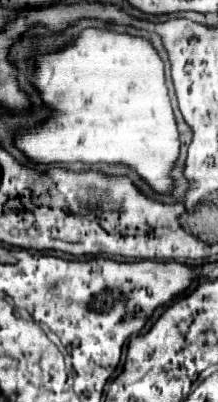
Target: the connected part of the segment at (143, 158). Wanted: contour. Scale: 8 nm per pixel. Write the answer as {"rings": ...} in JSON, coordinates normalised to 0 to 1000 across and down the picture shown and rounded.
{"rings":[[[399,70],[326,119],[280,134],[188,139],[142,184],[142,204],[188,229],[193,264],[234,286],[206,308],[133,318],[78,338],[78,368],[133,398],[583,408],[711,473],[766,478],[784,468],[775,428],[821,388],[821,328],[766,239],[748,154],[665,95]]]}

